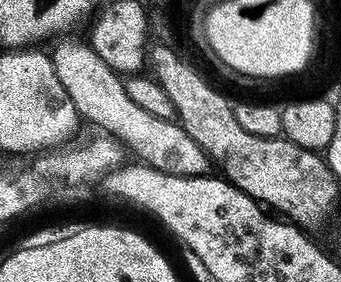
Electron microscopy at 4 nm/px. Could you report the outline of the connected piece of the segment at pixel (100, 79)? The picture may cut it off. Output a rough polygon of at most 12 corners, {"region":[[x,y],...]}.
{"region":[[87,43],[50,55],[81,121],[137,161],[203,176],[207,153],[179,122],[155,117]]}

